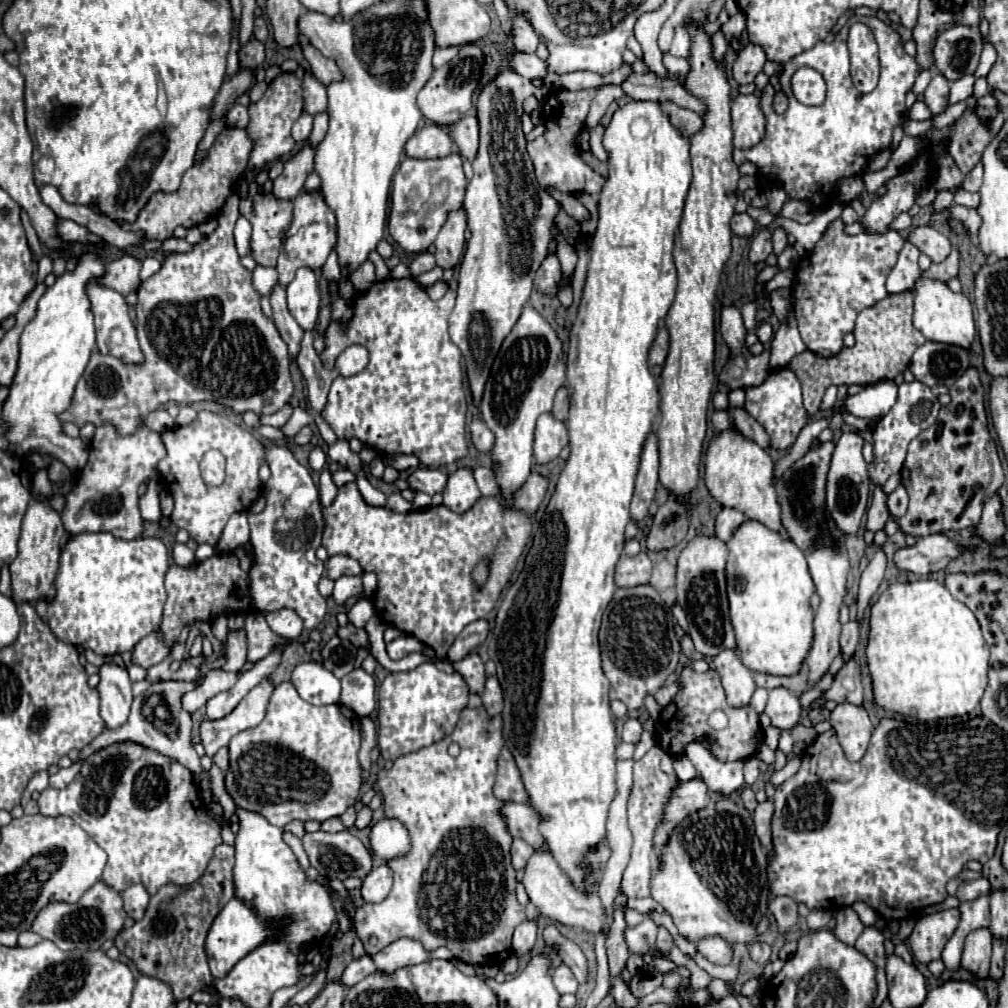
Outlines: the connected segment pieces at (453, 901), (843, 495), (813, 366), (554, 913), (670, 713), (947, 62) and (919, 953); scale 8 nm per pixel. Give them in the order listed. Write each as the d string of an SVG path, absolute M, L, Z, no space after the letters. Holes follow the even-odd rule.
M483 707L465 709L461 711L457 727L445 735L441 743L433 743L415 753L403 755L395 761L393 769L383 769L377 775L385 815L405 825L411 847L401 859L387 861L387 865L395 871L391 893L381 903L365 903L355 913L357 937L363 941L369 955L381 951L401 937L415 939L429 951L447 947L453 951L455 959L471 965L501 965L511 955L513 929L525 921L525 909L515 897L517 879L509 855L511 835L507 833L503 815L499 813L503 803L493 795L497 757L505 745L501 727L501 717L489 719ZM451 743L461 747L457 757L451 757L447 751Z
M857 431L843 433L835 445L831 469L829 469L829 477L827 477L827 509L829 509L837 529L843 535L855 533L859 529L861 517L867 509L867 497L869 497L871 481L867 475L865 459L861 455L861 447L863 447L863 439L857 435Z
M907 289L903 293L889 293L885 299L877 301L873 307L867 307L859 313L857 325L853 329L855 345L849 349L841 349L833 357L821 357L813 351L803 351L795 355L787 367L797 375L803 387L803 405L807 417L813 417L821 405L825 389L829 385L873 385L877 381L895 379L901 371L907 369L911 355L917 347L921 347L927 339L913 327L913 299L915 289Z
M535 851L529 859L529 863L525 865L525 877L523 877L523 885L525 891L531 899L531 903L541 911L541 915L559 921L563 925L571 925L571 927L579 927L585 933L597 933L601 929L609 929L611 925L611 917L605 915L603 905L599 901L599 895L583 895L579 889L573 887L571 879L559 869L559 865L555 863L553 855L549 851Z
M683 667L679 675L679 691L671 703L661 711L657 721L657 745L673 757L685 753L685 745L707 741L711 745L711 755L719 761L751 759L763 743L763 729L759 725L759 715L753 707L733 709L725 701L725 691L717 671L709 669L697 673L691 667Z
M955 25L943 31L935 43L935 67L949 81L957 81L963 75L975 73L979 55L983 49L983 37L977 27Z
M947 909L935 915L923 915L909 935L909 945L915 961L929 963L941 957L945 943L951 939L959 925L961 913L957 909Z

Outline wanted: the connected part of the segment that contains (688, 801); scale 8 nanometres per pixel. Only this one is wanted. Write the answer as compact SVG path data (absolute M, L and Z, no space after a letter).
M695 779L695 781L681 783L673 791L671 803L667 805L667 811L665 811L665 821L667 823L661 823L657 827L657 833L655 833L655 855L659 855L661 845L667 843L671 829L681 819L685 819L689 813L703 809L707 805L707 801L709 801L709 789L703 783L703 779Z

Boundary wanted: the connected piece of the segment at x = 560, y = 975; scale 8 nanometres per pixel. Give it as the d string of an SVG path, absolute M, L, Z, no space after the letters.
M559 965L553 971L553 985L555 989L563 995L563 993L575 993L577 991L577 979L571 973L571 969L567 965Z

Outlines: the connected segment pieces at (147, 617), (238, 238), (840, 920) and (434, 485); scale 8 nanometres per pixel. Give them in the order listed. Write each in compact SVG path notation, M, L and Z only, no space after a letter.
M81 533L71 537L61 551L61 563L55 581L57 597L51 603L39 599L31 605L61 641L73 643L75 647L89 647L95 653L125 653L131 651L145 635L159 629L163 605L167 599L163 587L167 569L169 551L161 539L137 537L133 541L123 541L109 533Z
M239 217L235 225L235 243L241 255L249 255L249 239L251 239L251 223L245 217Z
M843 907L843 909L835 911L833 917L837 921L837 925L833 929L833 933L837 935L837 939L841 939L841 943L845 943L845 945L855 945L857 937L865 929L865 925L857 917L857 913L851 907Z
M415 469L409 475L409 485L413 491L423 491L427 495L435 495L435 493L443 493L447 479L449 477L439 469Z

